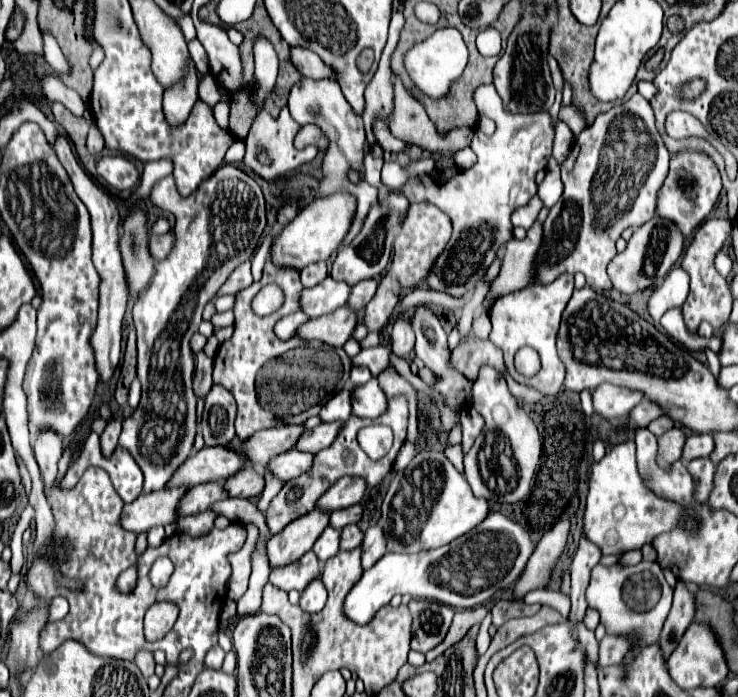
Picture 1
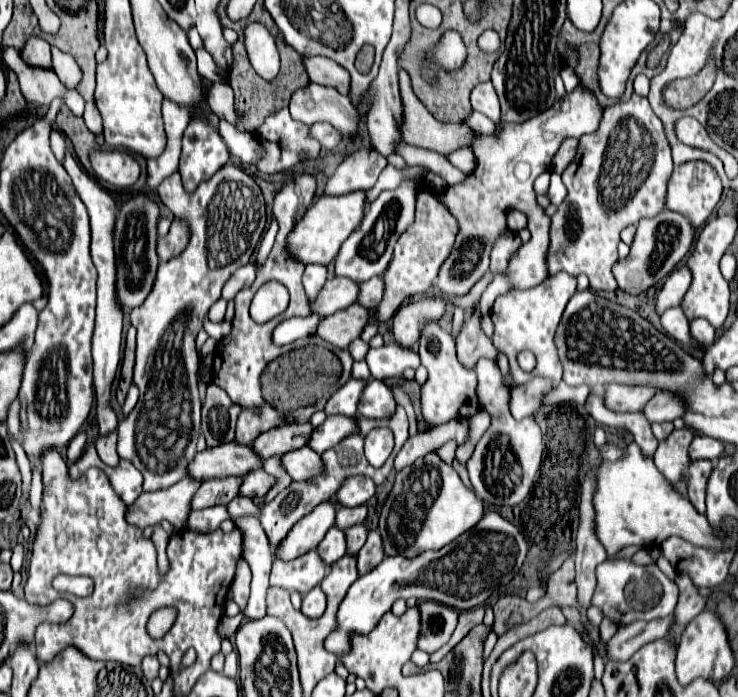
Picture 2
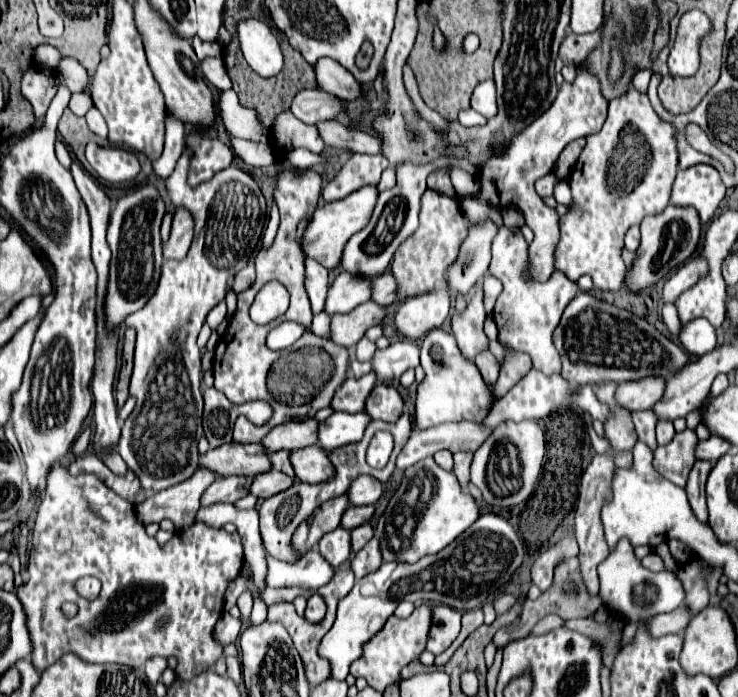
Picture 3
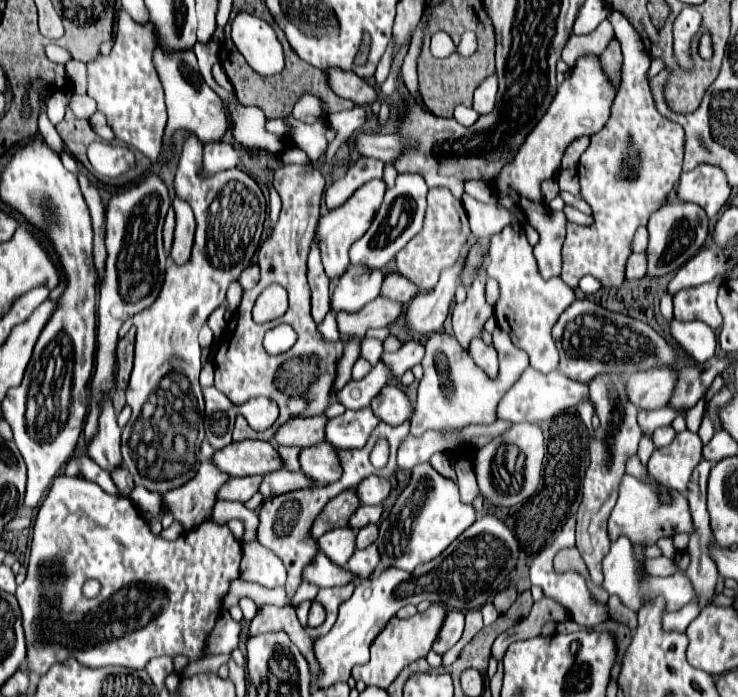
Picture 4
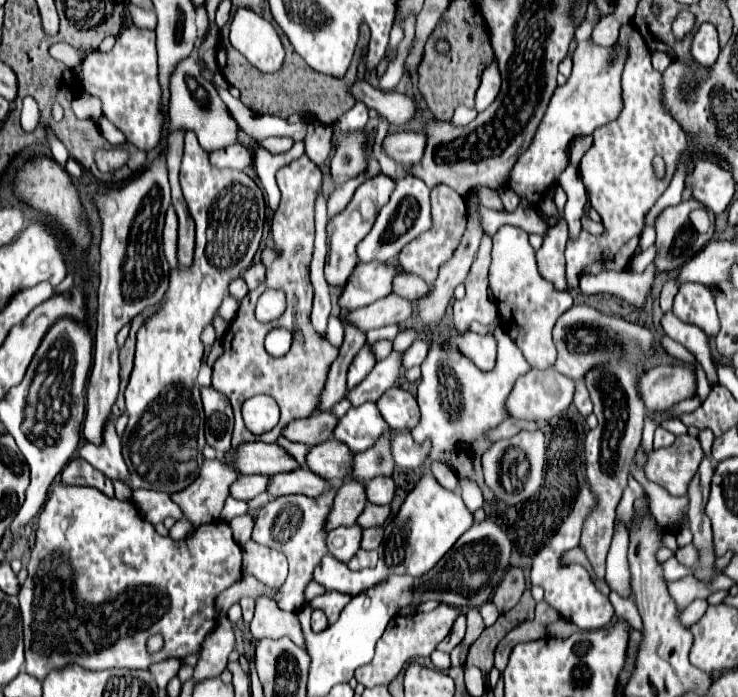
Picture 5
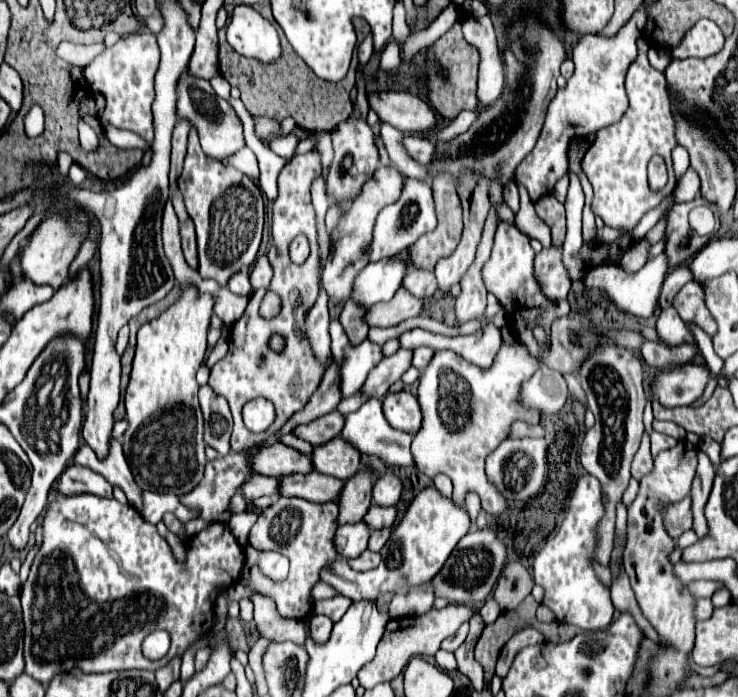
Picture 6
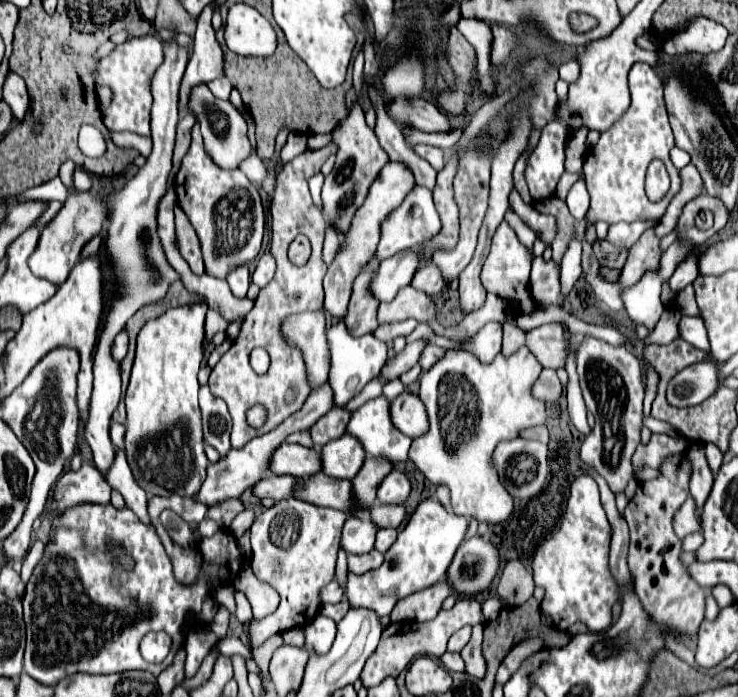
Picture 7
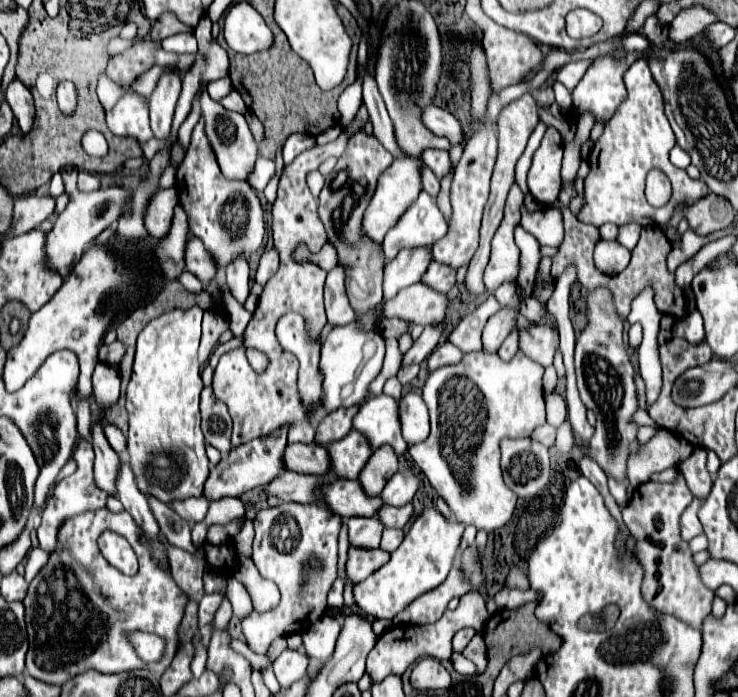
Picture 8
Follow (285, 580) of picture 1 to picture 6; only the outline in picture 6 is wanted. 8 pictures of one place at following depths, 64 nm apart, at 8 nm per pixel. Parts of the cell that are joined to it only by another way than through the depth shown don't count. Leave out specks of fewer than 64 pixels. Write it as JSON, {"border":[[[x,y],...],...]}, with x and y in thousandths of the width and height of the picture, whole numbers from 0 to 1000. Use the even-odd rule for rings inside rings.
{"border":[[[588,697],[572,703],[553,726],[545,749],[531,758],[531,772],[518,786],[518,806],[512,815],[499,821],[482,821],[472,812],[466,801],[455,801],[453,809],[447,809],[436,821],[436,832],[447,841],[453,841],[461,852],[474,858],[477,864],[488,861],[504,861],[518,875],[526,872],[526,864],[547,844],[580,838],[593,821],[596,812],[610,801],[612,789],[623,778],[626,769],[631,769],[637,758],[637,743],[629,729],[615,726],[610,714],[602,714]],[[333,783],[333,812],[341,815],[344,809],[369,832],[386,832],[392,821],[392,803],[378,792],[350,792]]]}

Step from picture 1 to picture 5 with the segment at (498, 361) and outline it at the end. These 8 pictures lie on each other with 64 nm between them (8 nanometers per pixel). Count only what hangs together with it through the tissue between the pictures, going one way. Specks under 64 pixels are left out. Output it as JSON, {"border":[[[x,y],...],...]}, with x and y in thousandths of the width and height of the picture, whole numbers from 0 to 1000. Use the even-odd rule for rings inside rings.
{"border":[[[659,336],[653,341],[648,367],[629,405],[631,425],[615,433],[615,465],[623,479],[631,476],[637,462],[650,462],[656,468],[672,468],[678,462],[672,439],[661,428],[661,382],[664,382],[667,341]]]}

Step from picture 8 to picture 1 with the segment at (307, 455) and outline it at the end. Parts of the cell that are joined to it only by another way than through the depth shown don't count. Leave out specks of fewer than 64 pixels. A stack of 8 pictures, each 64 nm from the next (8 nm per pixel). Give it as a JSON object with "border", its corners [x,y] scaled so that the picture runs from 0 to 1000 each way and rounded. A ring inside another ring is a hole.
{"border":[[[276,640],[271,648],[260,651],[236,680],[233,692],[228,697],[266,697],[274,692],[287,689],[304,689],[314,686],[320,674],[328,674],[333,669],[331,657],[320,651],[320,646],[309,640]]]}

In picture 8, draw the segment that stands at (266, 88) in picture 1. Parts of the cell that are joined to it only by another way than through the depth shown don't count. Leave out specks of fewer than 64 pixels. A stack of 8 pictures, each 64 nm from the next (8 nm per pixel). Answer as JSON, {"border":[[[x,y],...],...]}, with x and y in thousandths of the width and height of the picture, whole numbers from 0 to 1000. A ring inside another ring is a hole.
{"border":[[[317,6],[306,17],[304,52],[309,66],[325,77],[344,77],[369,66],[369,46],[339,6]]]}

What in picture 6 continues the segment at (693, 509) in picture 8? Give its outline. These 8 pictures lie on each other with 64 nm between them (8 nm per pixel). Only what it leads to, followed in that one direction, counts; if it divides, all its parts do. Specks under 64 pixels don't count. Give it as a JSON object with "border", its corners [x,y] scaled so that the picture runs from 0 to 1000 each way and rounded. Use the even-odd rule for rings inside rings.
{"border":[[[935,712],[927,714],[927,720],[911,723],[902,729],[902,755],[905,755],[905,766],[911,772],[921,772],[924,763],[938,758],[938,729],[935,729]]]}

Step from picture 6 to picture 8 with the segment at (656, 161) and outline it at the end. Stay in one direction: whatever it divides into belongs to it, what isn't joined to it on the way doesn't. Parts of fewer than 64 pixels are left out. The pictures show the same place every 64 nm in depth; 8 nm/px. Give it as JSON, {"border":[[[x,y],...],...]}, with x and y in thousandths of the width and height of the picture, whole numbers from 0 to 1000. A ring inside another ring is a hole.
{"border":[[[881,247],[875,255],[875,284],[883,296],[902,296],[908,290],[908,261],[897,247]]]}

